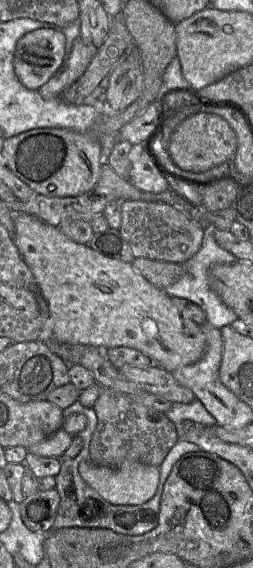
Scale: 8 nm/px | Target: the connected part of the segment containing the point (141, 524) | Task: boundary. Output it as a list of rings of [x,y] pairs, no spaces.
[[[78,401],[74,402],[68,408],[63,410],[65,417],[73,414],[82,414],[86,417],[86,427],[81,431],[78,437],[83,440],[83,448],[81,452],[71,460],[60,459],[61,468],[59,474],[55,477],[55,489],[59,493],[60,502],[57,509],[52,530],[64,527],[83,527],[83,528],[100,528],[109,529],[115,533],[129,533],[133,535],[142,535],[158,524],[158,516],[160,511],[160,502],[163,492],[163,486],[169,477],[175,463],[185,454],[198,452],[200,448],[193,443],[179,441],[167,454],[164,461],[158,467],[160,471],[159,484],[154,496],[142,505],[113,505],[103,499],[98,492],[91,488],[79,474],[79,464],[83,461],[89,461],[89,447],[92,435],[97,426],[97,415],[93,408],[85,408]]]

